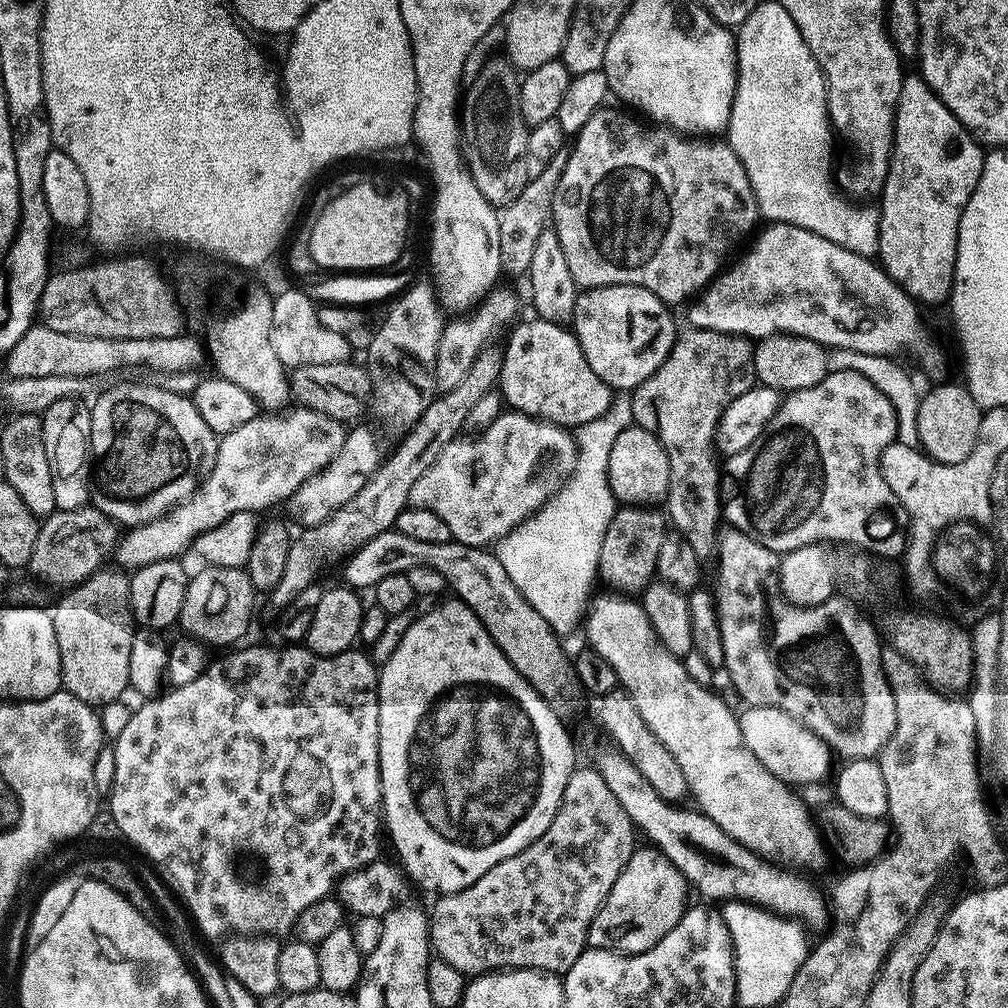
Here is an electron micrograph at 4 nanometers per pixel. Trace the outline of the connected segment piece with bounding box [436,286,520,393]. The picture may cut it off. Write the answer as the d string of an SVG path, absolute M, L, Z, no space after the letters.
M497 286L480 301L478 307L471 314L451 319L445 323L436 359L436 387L441 393L454 390L454 386L458 386L458 382L462 382L462 378L466 378L470 366L474 366L476 356L489 347L491 340L488 339L495 334L496 328L502 327L504 319L511 312L518 311L519 308L520 304L516 301L515 294L508 288Z

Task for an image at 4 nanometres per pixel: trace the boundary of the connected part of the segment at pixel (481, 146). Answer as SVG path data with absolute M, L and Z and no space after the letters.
M496 54L485 63L482 74L467 85L462 96L462 151L466 157L466 167L471 172L478 190L493 206L514 203L528 184L528 129L522 118L522 98L520 97L521 73L513 68L503 55Z

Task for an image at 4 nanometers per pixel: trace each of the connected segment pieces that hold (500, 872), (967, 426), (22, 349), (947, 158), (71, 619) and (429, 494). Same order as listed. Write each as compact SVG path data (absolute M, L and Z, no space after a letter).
M592 766L573 768L570 778L566 782L566 790L562 794L560 809L554 814L550 826L533 844L526 846L518 854L498 862L498 866L486 870L486 874L482 874L482 878L478 878L478 882L466 886L466 890L441 895L437 899L440 901L433 908L430 908L431 951L439 959L450 962L450 966L454 966L454 970L461 972L465 978L475 978L483 976L486 972L507 970L509 968L529 968L539 972L555 972L557 974L568 972L570 966L574 966L574 962L578 962L578 958L588 947L590 922L594 922L602 902L606 902L606 894L610 894L610 886L614 886L614 882L618 882L618 874L622 874L626 862L630 862L632 853L636 851L637 847L638 833L632 826L632 819L626 814L626 810L622 810L622 802L618 802L618 798L614 798L614 793L610 790L610 786L606 786L602 774L598 774L595 767Z
M963 383L940 384L926 391L920 397L918 406L917 430L919 447L929 460L937 464L957 464L974 450L978 438L978 426L982 409L974 402L970 390Z
M33 323L22 338L13 346L6 355L8 362L9 377L20 378L41 378L50 375L76 375L106 377L107 372L120 372L123 368L149 368L152 372L164 372L171 374L175 372L196 372L199 364L206 360L206 348L194 337L188 334L181 334L170 338L96 338L79 336L78 334L62 334L55 330L48 329L44 323Z
M905 75L896 103L896 137L892 143L892 161L883 193L878 200L878 260L888 277L921 305L940 304L943 300L945 303L951 297L960 215L970 194L978 186L985 155L985 149L972 139L962 122L954 118L951 110L931 92L928 84L919 75Z
M99 570L87 580L77 583L51 609L54 634L58 638L60 655L60 682L63 691L82 698L82 702L93 706L103 706L121 699L129 691L130 685L130 646L134 635L134 617L130 602L129 577L123 571L106 572Z
M505 410L496 420L489 421L477 440L457 438L438 454L438 462L414 482L410 490L409 505L413 508L434 510L446 526L450 526L452 539L466 546L488 548L509 536L528 516L541 508L564 485L568 475L576 469L576 437L567 428L538 420L524 412Z

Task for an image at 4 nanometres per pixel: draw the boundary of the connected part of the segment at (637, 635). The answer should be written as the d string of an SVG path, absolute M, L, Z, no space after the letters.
M611 590L593 595L582 624L582 632L588 635L587 647L598 653L603 660L610 662L616 675L619 687L630 694L638 714L642 714L642 722L654 730L654 738L674 754L674 762L682 770L682 778L686 778L686 786L691 799L696 799L695 807L709 816L730 838L734 838L742 846L746 846L758 857L792 870L800 868L820 868L824 864L824 844L820 841L820 832L812 821L809 805L783 780L766 771L757 762L744 745L740 733L737 713L732 713L711 687L704 687L690 678L681 657L670 654L666 646L654 634L654 626L644 613L643 603L628 594Z

